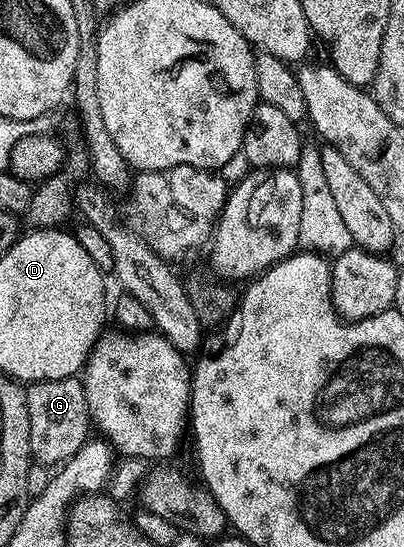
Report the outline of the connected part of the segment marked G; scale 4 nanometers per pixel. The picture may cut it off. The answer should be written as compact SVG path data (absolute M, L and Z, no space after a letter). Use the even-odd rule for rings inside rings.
M72 377L30 384L27 387L27 400L29 401L29 441L34 462L62 465L72 459L82 449L83 444L88 442L93 431L82 378Z

